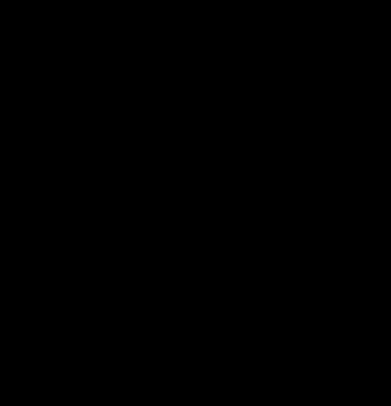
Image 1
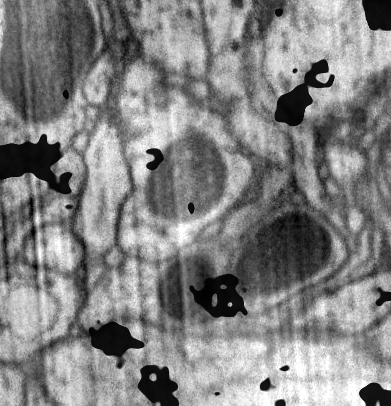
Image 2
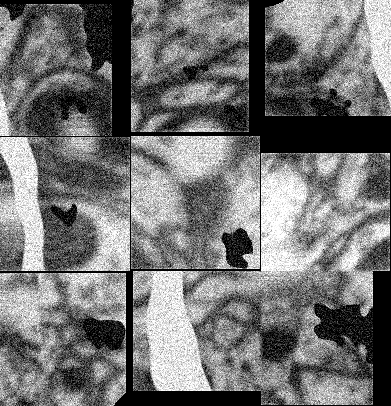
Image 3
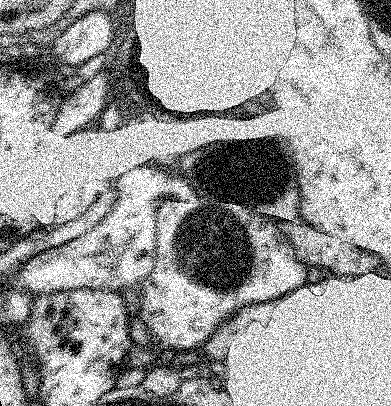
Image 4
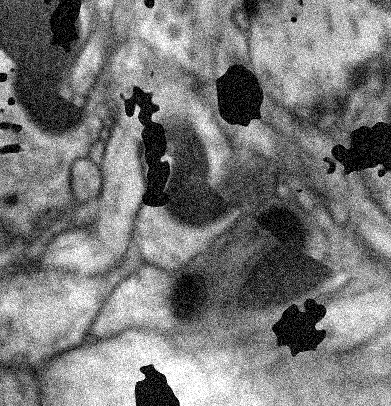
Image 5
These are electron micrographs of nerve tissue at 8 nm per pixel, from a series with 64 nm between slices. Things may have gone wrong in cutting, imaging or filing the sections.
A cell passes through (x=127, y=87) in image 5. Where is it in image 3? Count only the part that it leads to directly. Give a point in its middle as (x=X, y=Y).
(x=14, y=259)

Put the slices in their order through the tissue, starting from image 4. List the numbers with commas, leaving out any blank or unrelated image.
4, 2, 5, 3

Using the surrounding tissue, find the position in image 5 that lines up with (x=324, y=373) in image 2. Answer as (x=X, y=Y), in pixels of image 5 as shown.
(x=340, y=381)

